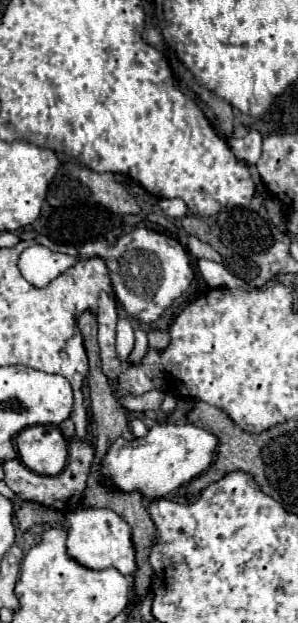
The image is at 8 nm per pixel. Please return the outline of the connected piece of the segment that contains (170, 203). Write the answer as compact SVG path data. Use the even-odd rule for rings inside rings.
M161 199L159 201L159 207L171 219L177 219L177 217L185 217L187 215L187 205L185 205L183 199Z

